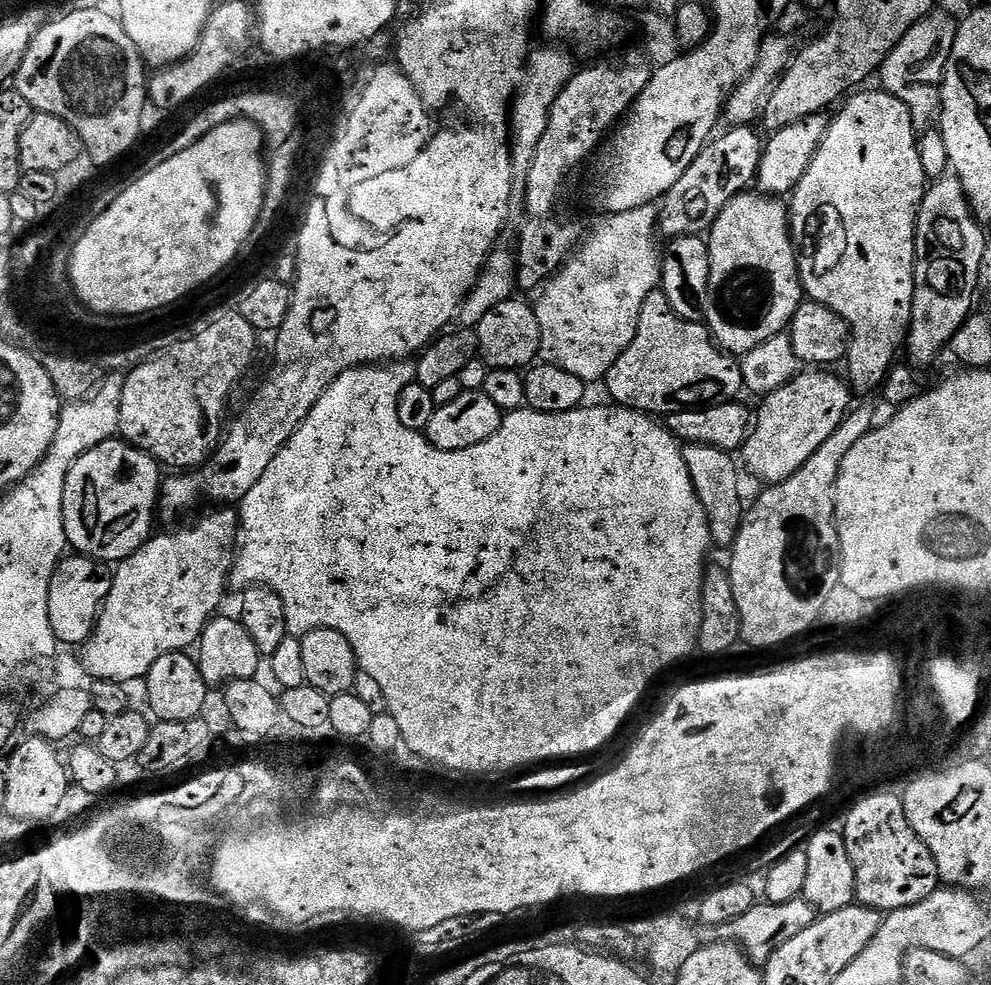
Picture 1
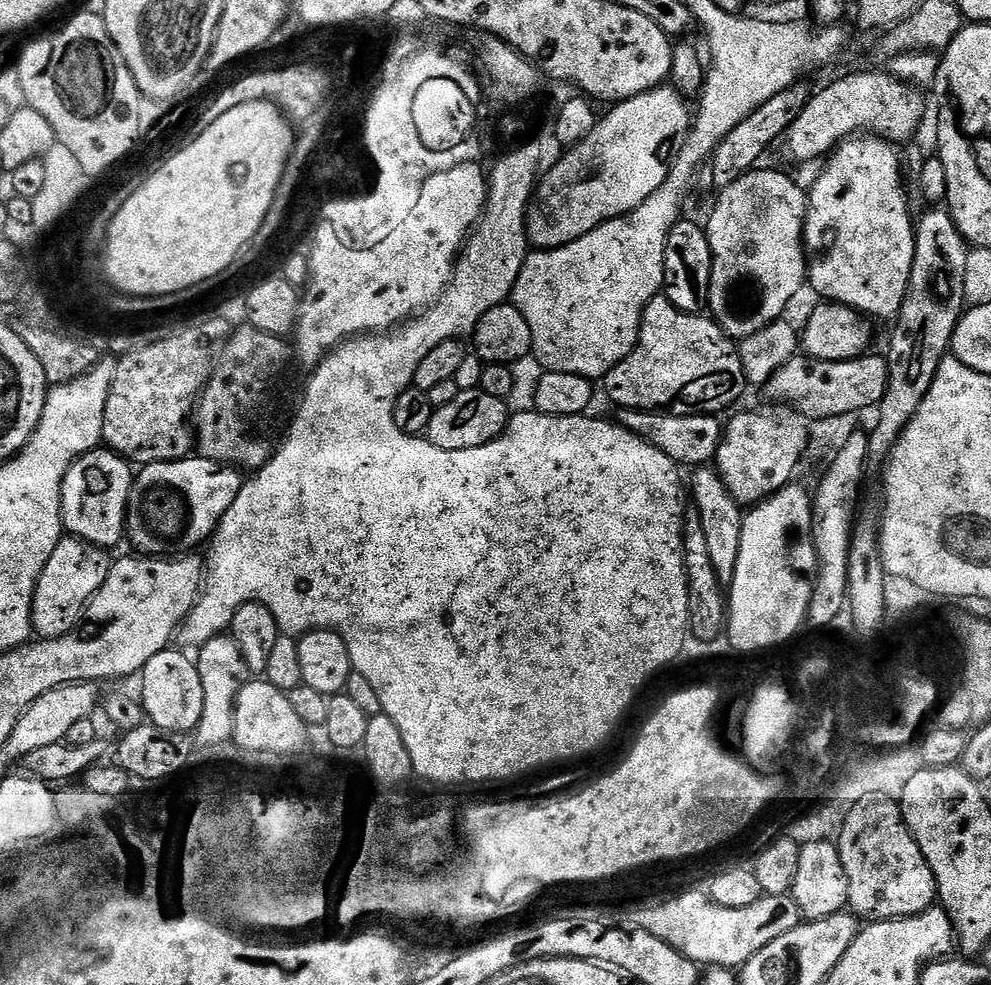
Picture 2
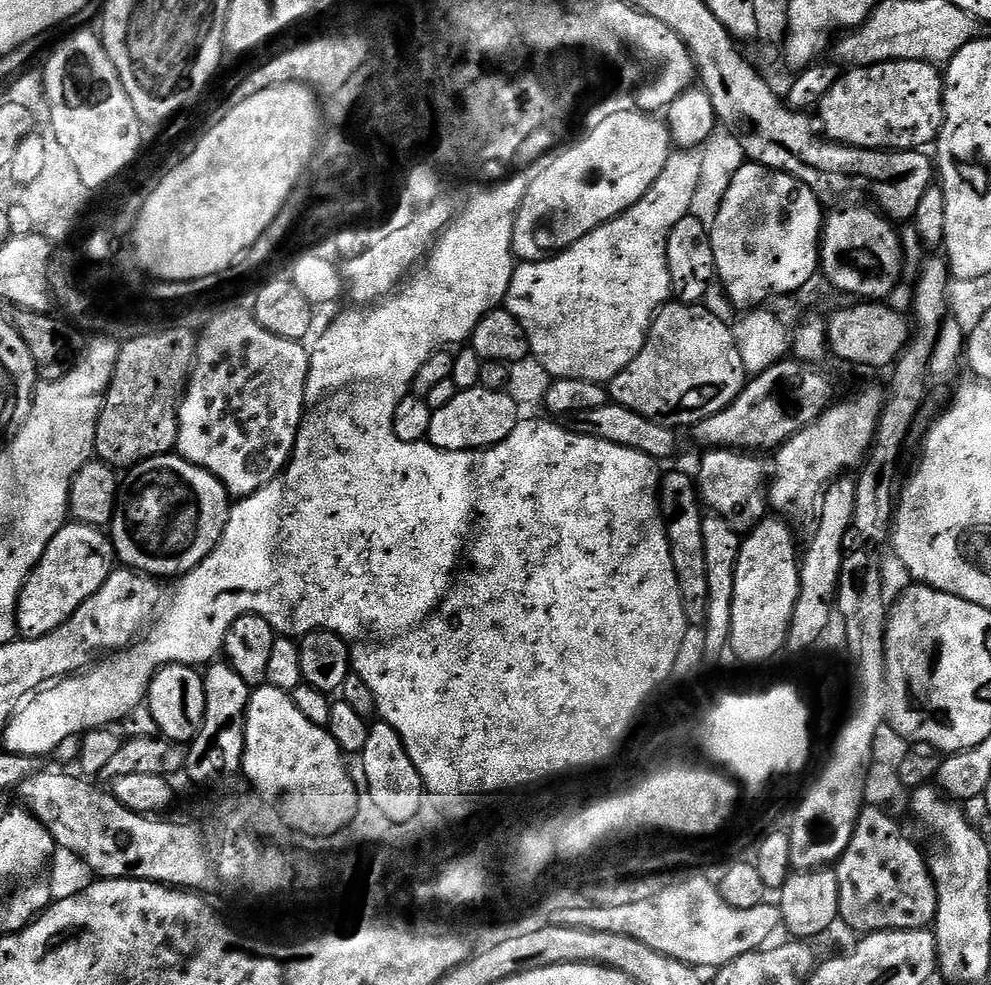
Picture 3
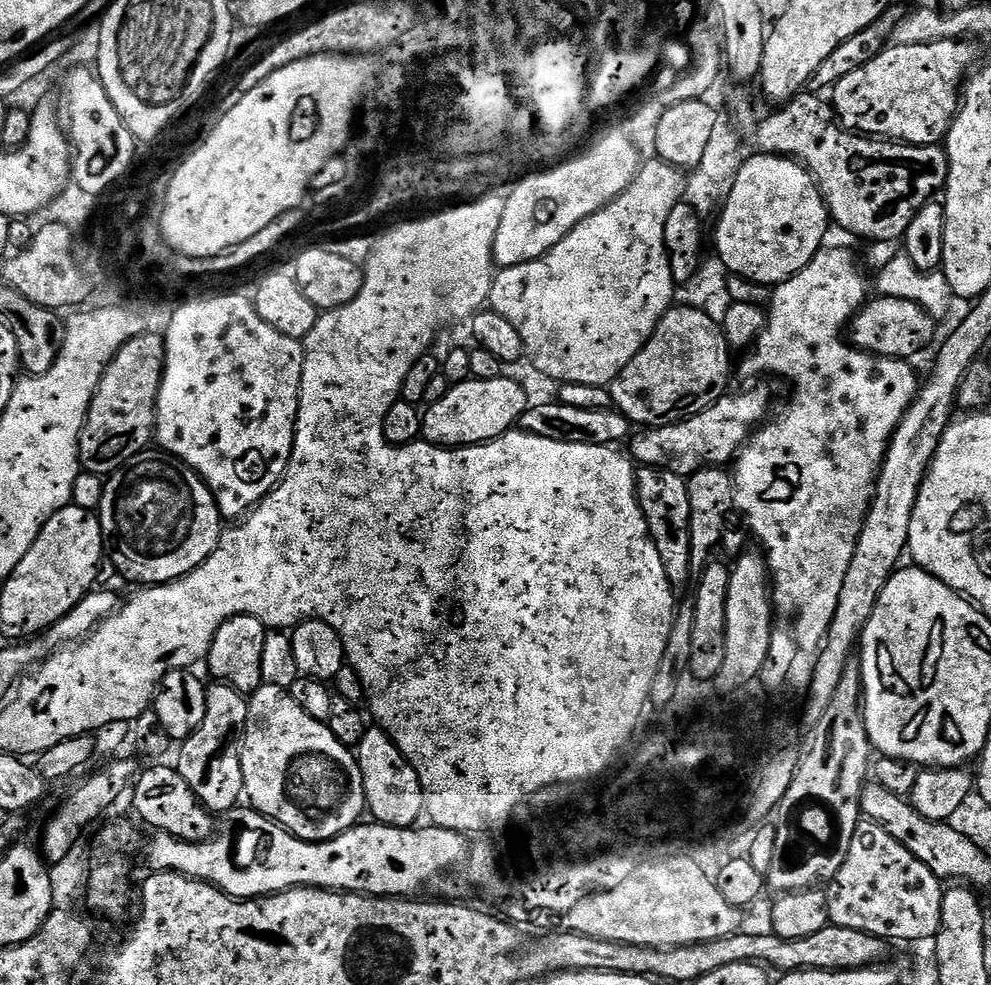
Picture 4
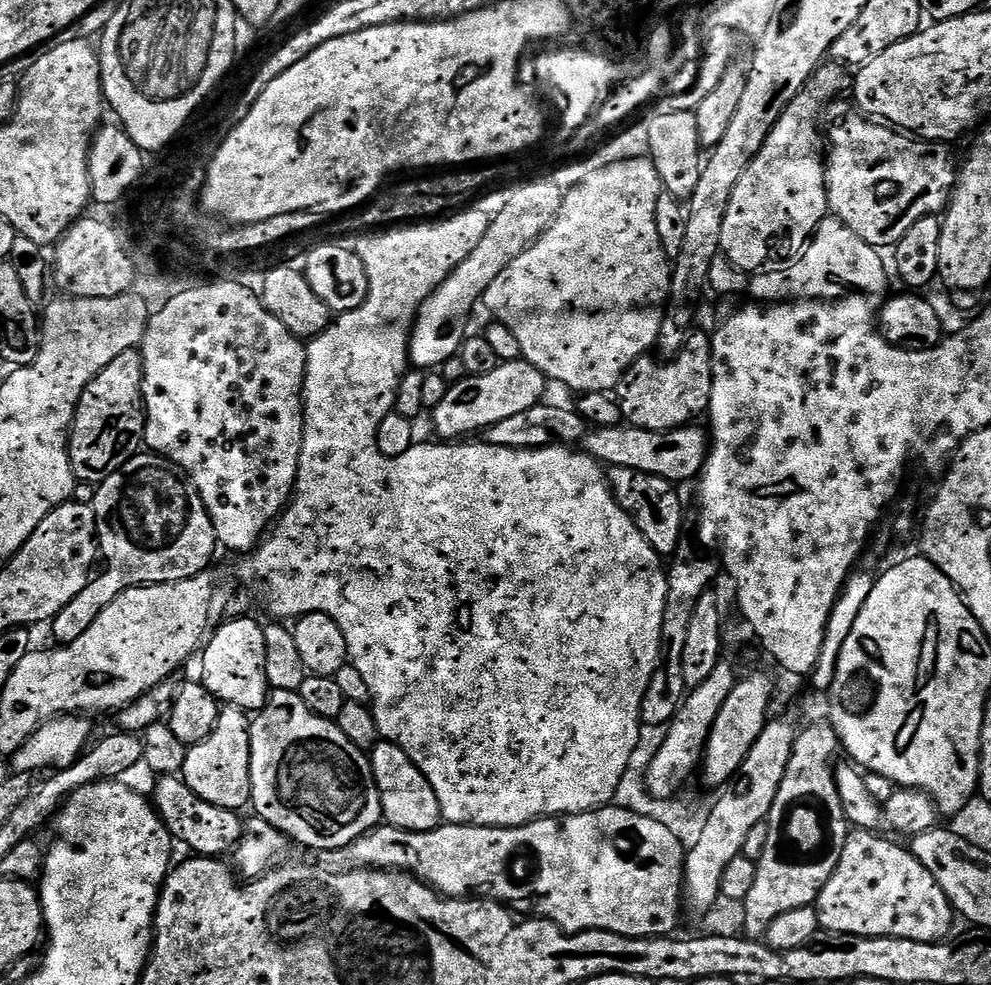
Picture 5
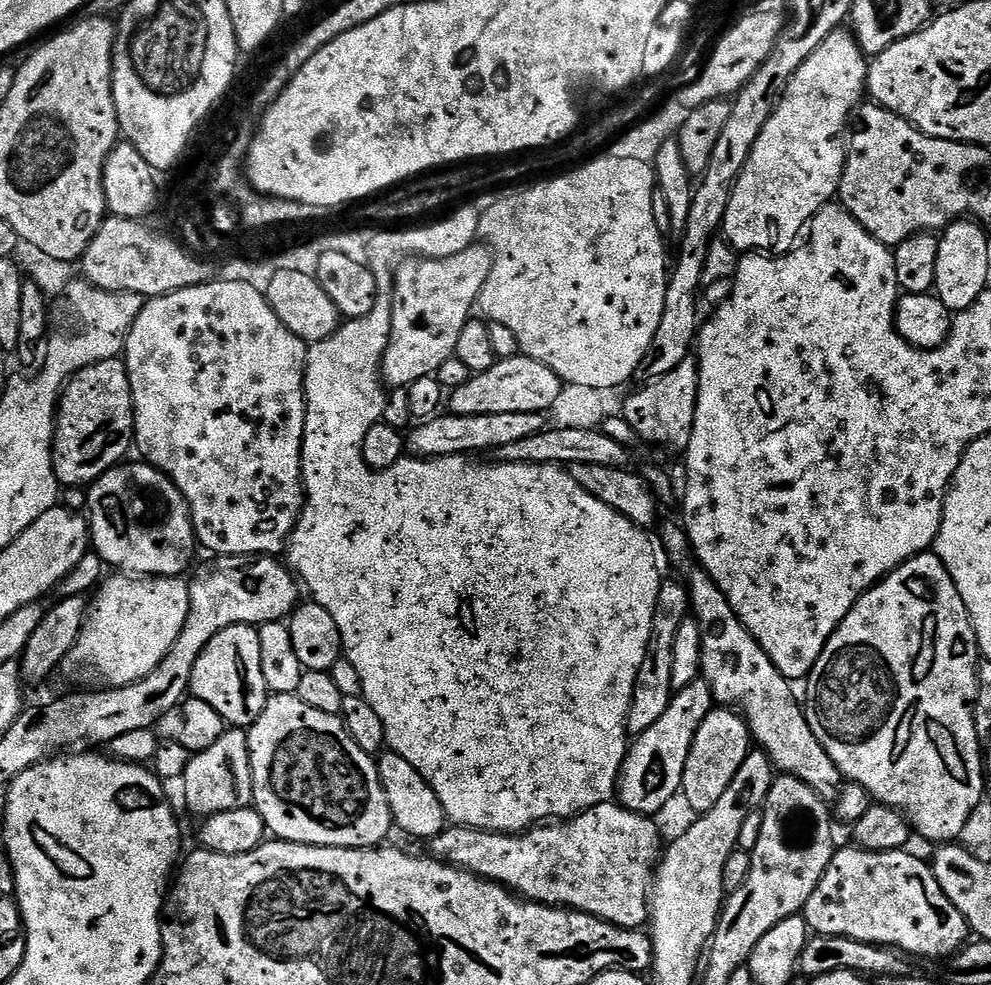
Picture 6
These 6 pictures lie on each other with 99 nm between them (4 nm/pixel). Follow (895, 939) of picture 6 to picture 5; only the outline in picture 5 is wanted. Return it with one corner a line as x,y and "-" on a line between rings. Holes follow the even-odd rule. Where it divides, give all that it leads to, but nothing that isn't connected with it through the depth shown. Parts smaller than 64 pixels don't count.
849,831
842,858
838,858
834,874
830,874
826,886
822,886
814,905
823,931
855,936
893,936
931,944
947,937
944,935
951,930
952,916
954,917
952,903
946,898
942,886
934,882
934,874
930,874
930,870
926,870
926,866
922,866
922,862
918,862
918,858
905,845
903,848
902,845
895,844
900,842
892,840
883,840
876,832

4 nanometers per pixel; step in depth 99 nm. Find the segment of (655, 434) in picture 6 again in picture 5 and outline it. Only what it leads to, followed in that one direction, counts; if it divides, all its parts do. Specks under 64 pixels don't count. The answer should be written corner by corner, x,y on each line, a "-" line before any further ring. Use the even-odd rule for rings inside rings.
693,331
678,355
663,362
652,359
646,355
634,361
618,385
620,415
627,423
642,430
665,432
691,425
699,412
707,413
712,389
712,338
707,331

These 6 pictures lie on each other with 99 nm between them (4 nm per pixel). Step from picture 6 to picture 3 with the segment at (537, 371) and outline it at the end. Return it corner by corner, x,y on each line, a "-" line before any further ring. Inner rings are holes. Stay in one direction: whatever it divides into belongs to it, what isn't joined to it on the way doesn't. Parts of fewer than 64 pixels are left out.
479,386
465,388
457,391
446,406
433,411
427,443
443,452
483,450
501,444
519,423
518,409
507,390
495,392

